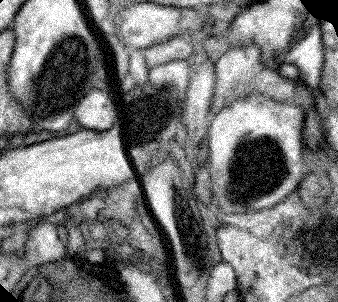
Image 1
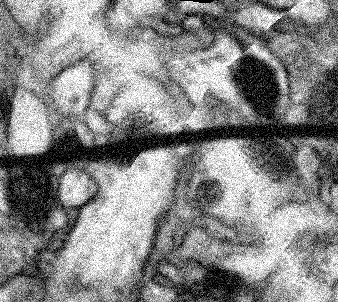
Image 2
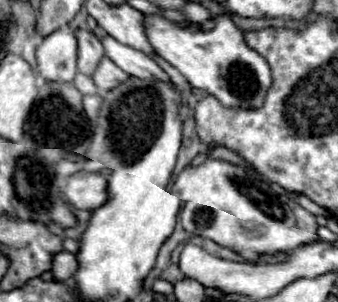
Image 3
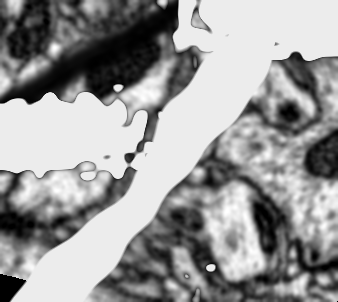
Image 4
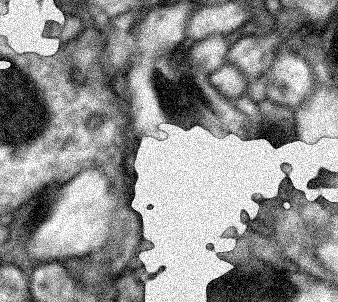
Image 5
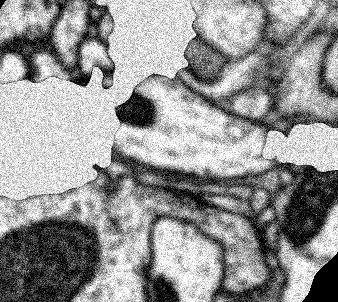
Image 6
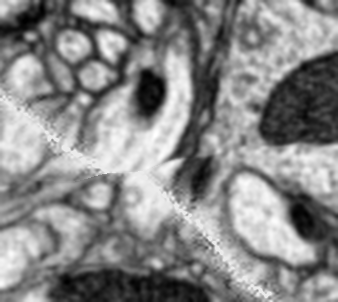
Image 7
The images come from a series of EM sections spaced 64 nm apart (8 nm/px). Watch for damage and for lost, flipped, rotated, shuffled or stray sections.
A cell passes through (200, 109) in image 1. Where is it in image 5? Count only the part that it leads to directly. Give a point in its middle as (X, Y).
(204, 56)

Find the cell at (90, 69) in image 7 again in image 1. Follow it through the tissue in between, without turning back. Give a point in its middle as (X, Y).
(175, 75)

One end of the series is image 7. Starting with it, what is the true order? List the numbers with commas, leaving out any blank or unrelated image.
7, 6, 5, 4, 3, 2, 1

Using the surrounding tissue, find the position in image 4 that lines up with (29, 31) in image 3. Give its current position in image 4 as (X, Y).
(64, 34)

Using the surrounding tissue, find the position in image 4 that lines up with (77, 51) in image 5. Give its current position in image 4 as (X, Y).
(290, 85)

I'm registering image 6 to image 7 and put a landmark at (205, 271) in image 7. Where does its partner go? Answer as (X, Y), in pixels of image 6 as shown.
(267, 225)

